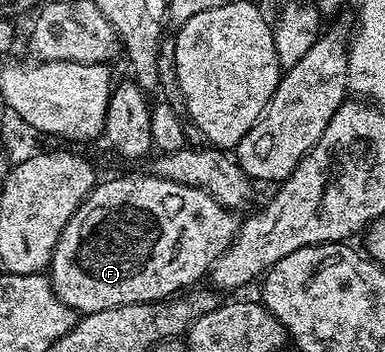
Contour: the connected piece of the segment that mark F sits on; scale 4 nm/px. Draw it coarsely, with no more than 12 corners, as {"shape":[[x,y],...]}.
{"shape":[[155,174],[97,183],[54,246],[77,314],[163,302],[238,220]]}

